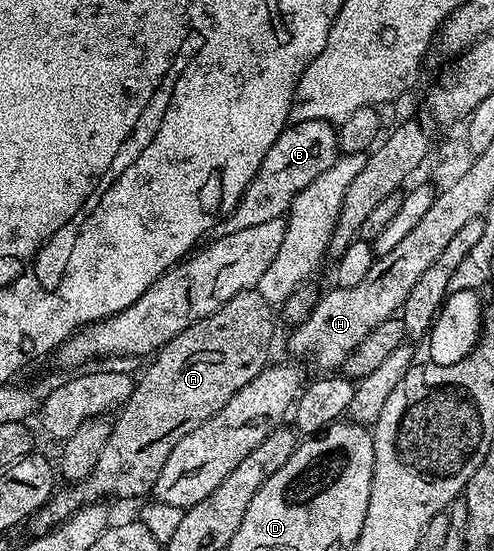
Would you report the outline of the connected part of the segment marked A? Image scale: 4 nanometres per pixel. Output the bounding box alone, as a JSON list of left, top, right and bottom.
[26,292,276,535]

